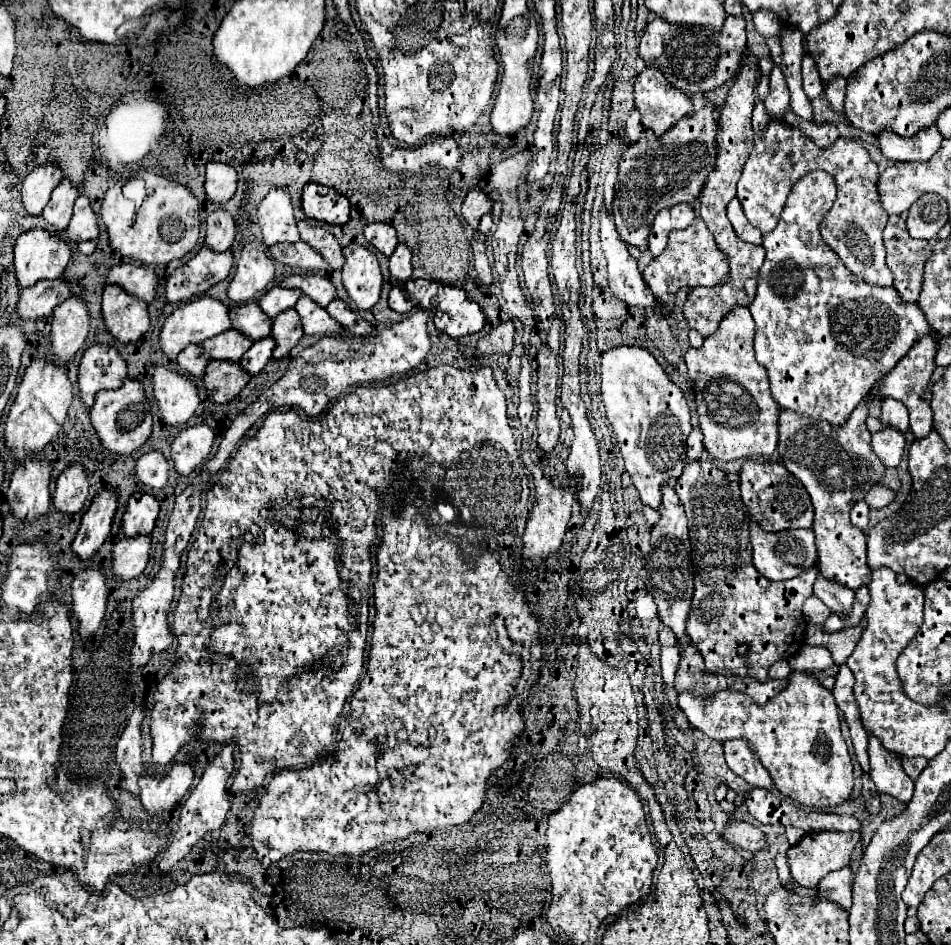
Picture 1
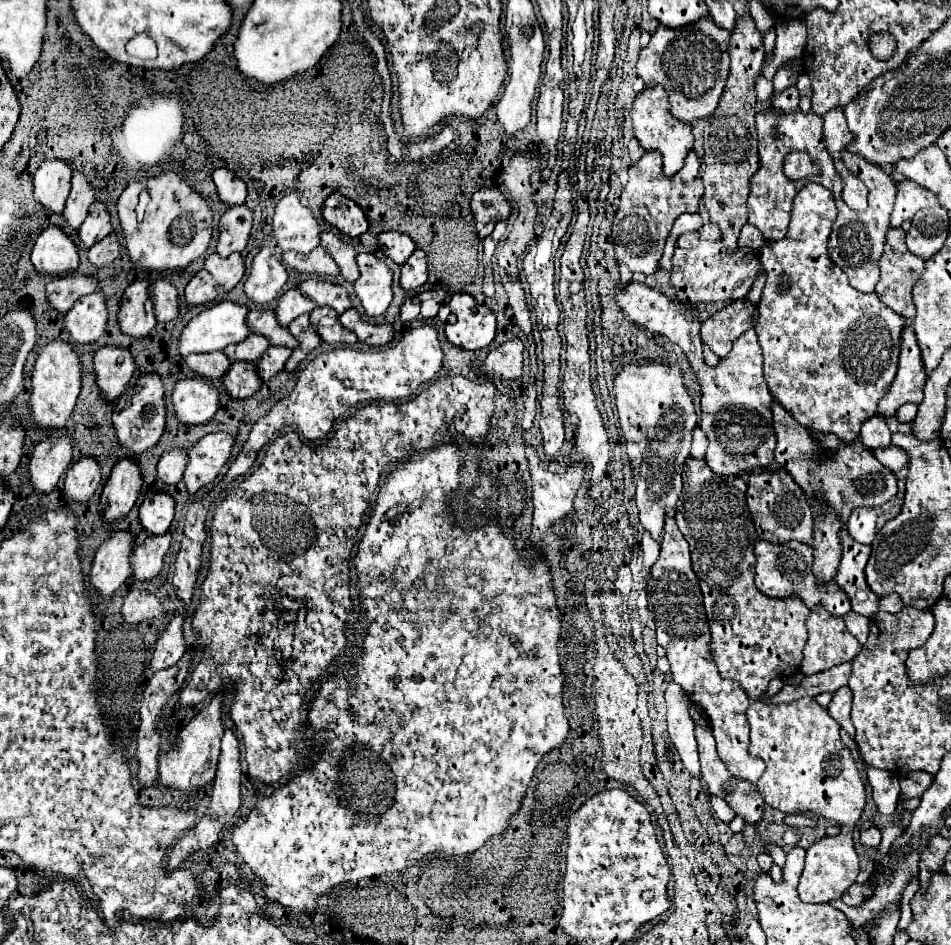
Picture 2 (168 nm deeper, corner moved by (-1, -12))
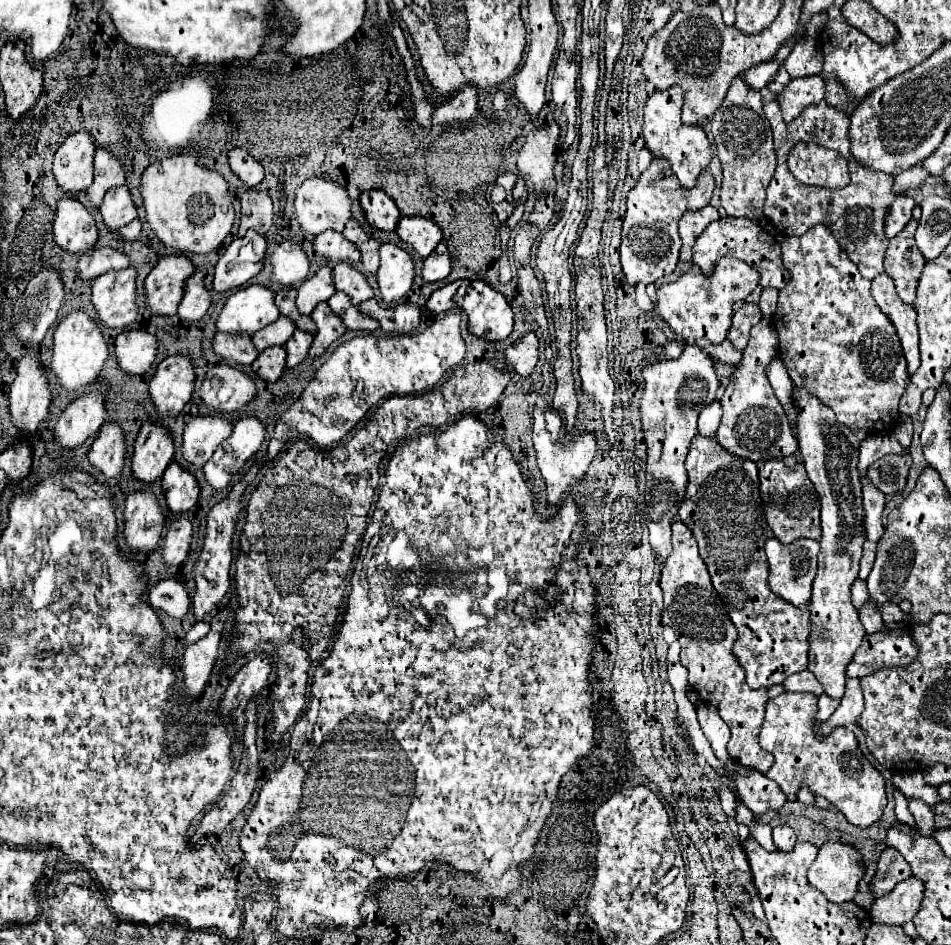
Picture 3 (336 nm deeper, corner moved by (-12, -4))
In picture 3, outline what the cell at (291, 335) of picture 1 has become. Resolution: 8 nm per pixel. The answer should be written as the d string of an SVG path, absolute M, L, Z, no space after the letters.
M320 302L320 304L312 310L310 316L314 318L314 322L316 322L316 326L318 326L318 332L316 332L316 336L314 336L314 342L312 342L310 350L308 350L308 358L314 360L314 358L318 358L332 342L336 342L336 340L346 332L346 328L344 328L342 320L330 310L330 306L328 306L326 302Z

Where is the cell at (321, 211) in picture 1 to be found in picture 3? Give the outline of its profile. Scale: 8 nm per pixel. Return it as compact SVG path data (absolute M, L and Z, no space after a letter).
M370 190L360 194L362 212L372 228L378 230L394 230L400 220L400 212L392 198L388 198L382 190Z

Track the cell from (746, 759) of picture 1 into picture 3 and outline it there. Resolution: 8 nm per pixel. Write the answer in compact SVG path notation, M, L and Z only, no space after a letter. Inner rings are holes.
M680 520L672 524L672 542L674 550L666 558L666 566L660 578L660 588L664 592L664 612L662 622L678 634L682 646L680 662L688 668L688 682L702 698L702 702L716 706L722 720L730 726L732 738L728 742L728 754L750 768L762 770L764 774L774 764L772 754L760 748L758 732L764 720L764 706L768 702L766 690L752 690L744 680L744 670L732 656L732 644L736 640L736 628L730 622L726 608L710 582L704 560L698 554L698 544L694 534ZM702 594L702 602L700 602ZM706 606L706 614L704 614ZM706 622L706 632L704 632Z

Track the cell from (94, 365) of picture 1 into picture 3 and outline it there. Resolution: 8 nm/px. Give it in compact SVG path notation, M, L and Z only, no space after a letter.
M128 330L116 336L114 352L122 372L142 376L156 358L156 338L146 330Z

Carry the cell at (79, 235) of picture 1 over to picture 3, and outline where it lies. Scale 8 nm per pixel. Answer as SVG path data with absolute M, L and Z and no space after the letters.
M118 186L118 188L108 190L108 194L104 196L104 202L100 206L100 214L102 214L104 224L110 230L118 230L120 226L130 224L138 214L136 214L136 208L132 204L128 188Z

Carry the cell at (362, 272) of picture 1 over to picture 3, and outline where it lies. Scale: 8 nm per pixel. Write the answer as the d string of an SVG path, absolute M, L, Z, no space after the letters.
M382 244L376 278L382 300L386 304L398 302L410 290L414 280L414 262L410 254L394 244Z

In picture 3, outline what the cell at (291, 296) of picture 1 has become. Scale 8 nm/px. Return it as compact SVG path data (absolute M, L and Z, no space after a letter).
M324 266L312 278L302 282L302 286L298 288L296 306L300 314L310 314L318 302L326 302L334 292L336 290L332 282L332 270Z

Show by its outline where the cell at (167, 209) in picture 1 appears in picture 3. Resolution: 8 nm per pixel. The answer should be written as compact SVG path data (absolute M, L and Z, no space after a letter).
M188 154L150 164L142 174L140 194L152 232L166 248L174 248L180 254L206 254L216 250L234 224L234 208L228 198L226 180L218 172L198 166Z

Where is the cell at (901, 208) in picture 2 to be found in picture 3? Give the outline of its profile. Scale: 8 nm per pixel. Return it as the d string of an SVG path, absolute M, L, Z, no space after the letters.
M900 194L892 206L888 208L888 216L886 216L886 236L894 238L910 220L912 220L912 210L916 206L916 200L908 194Z

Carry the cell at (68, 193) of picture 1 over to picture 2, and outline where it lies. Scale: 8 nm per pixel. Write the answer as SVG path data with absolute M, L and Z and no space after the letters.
M81 172L73 174L71 184L73 184L73 188L67 198L67 206L63 210L63 216L65 216L65 222L69 224L69 228L79 230L79 226L83 224L83 220L89 214L89 206L95 200L95 192L93 192L89 180Z

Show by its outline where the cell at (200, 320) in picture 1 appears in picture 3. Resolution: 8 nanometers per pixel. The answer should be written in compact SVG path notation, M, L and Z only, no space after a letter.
M250 284L232 294L216 320L216 330L226 334L256 334L264 326L278 320L280 312L274 306L274 292L266 286Z

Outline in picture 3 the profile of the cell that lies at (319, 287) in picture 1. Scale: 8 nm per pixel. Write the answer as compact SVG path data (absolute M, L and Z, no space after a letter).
M342 262L342 264L334 266L332 274L334 274L336 290L346 292L354 306L358 306L360 302L366 302L366 300L370 300L374 296L370 284L366 282L366 278L356 268Z

